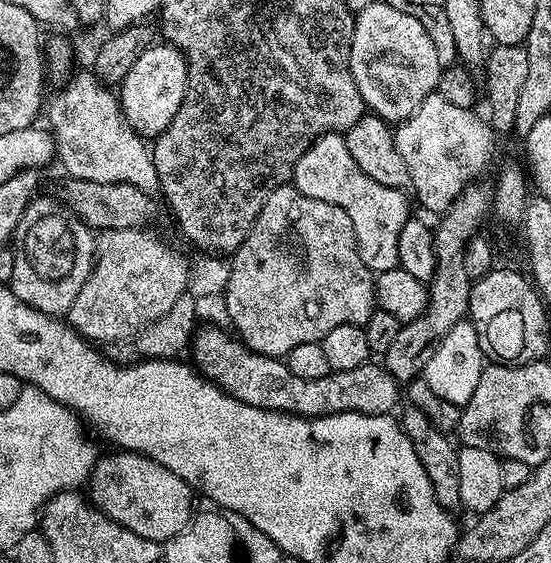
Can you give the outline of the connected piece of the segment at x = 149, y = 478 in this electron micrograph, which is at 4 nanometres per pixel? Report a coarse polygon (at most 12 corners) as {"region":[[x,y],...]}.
{"region":[[110,453],[88,501],[159,544],[190,523],[192,491],[142,454]]}

